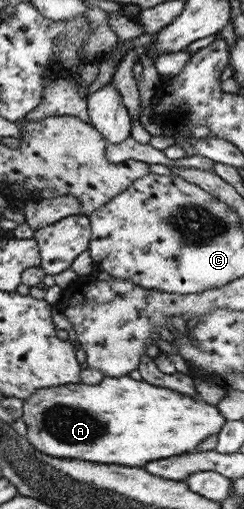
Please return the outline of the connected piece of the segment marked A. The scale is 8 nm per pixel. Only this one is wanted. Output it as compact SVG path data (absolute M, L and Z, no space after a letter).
M128 375L103 376L101 381L94 385L79 382L36 390L36 393L22 401L21 418L26 426L25 439L45 455L95 463L139 466L171 455L192 453L203 439L217 436L227 421L217 406L207 404L199 396L193 398L143 380L136 381Z

